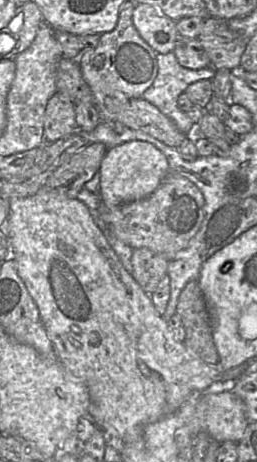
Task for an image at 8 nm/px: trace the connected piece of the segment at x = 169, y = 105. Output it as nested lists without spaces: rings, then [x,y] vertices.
[[[173,52],[157,55],[158,73],[142,98],[169,117],[178,129],[188,134],[193,122],[177,105],[177,99],[186,88],[199,80],[212,80],[216,69],[206,67],[199,70],[181,66]]]

